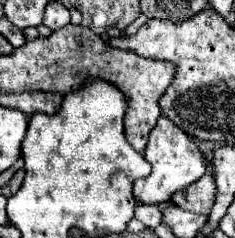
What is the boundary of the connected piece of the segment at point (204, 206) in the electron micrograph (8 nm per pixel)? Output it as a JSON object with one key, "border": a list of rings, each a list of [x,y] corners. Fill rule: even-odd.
{"border":[[[207,152],[203,156],[205,156],[205,166],[207,166],[205,174],[195,184],[175,192],[175,196],[171,198],[179,208],[197,212],[197,214],[209,214],[215,204],[215,174],[211,170],[213,152]]]}

